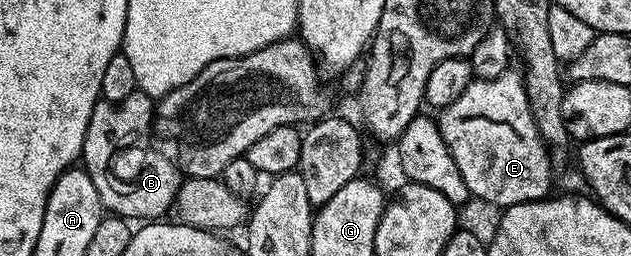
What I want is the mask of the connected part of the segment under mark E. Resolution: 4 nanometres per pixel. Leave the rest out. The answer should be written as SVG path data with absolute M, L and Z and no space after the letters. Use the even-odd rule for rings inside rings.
M516 69L504 70L494 78L477 78L436 119L470 195L498 208L540 202L550 193L549 185L555 177L553 165L549 163L549 148L535 128L525 99L525 75Z

